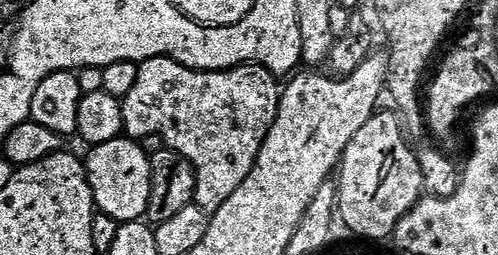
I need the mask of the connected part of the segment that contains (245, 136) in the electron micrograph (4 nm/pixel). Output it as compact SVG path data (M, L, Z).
M155 57L139 62L138 83L130 90L130 95L122 99L122 119L124 133L129 138L157 133L167 148L178 151L192 164L196 172L196 199L194 204L211 215L242 187L242 179L250 175L258 151L278 115L282 85L277 74L264 65L249 63L237 65L235 69L219 69L208 73L204 69L191 69L178 63L172 57Z

